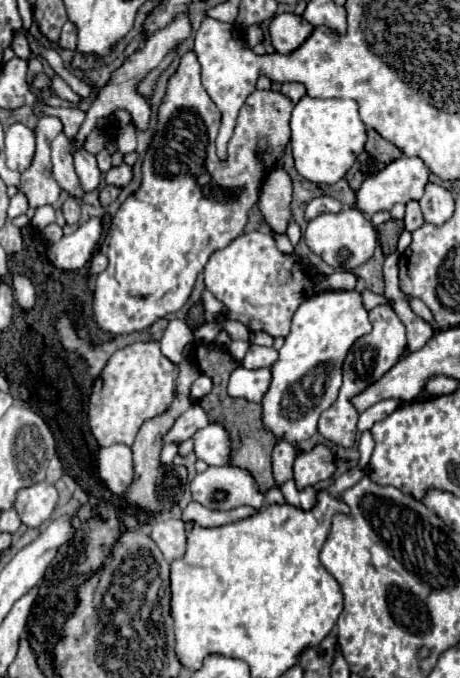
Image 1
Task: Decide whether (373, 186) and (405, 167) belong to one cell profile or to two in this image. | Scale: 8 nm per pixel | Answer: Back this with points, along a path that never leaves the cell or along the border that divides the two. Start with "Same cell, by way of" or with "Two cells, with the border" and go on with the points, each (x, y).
Same cell, by way of (398, 178)

